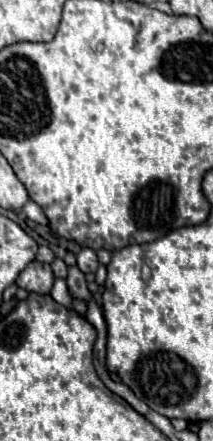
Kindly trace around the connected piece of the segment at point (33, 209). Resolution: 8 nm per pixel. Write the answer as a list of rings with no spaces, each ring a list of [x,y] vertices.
[[[28,200],[26,204],[24,204],[24,208],[22,208],[22,214],[26,214],[30,220],[34,220],[34,222],[38,222],[38,224],[48,224],[48,218],[46,218],[46,214],[42,212],[42,208],[36,204],[36,202],[32,202],[32,200]]]

